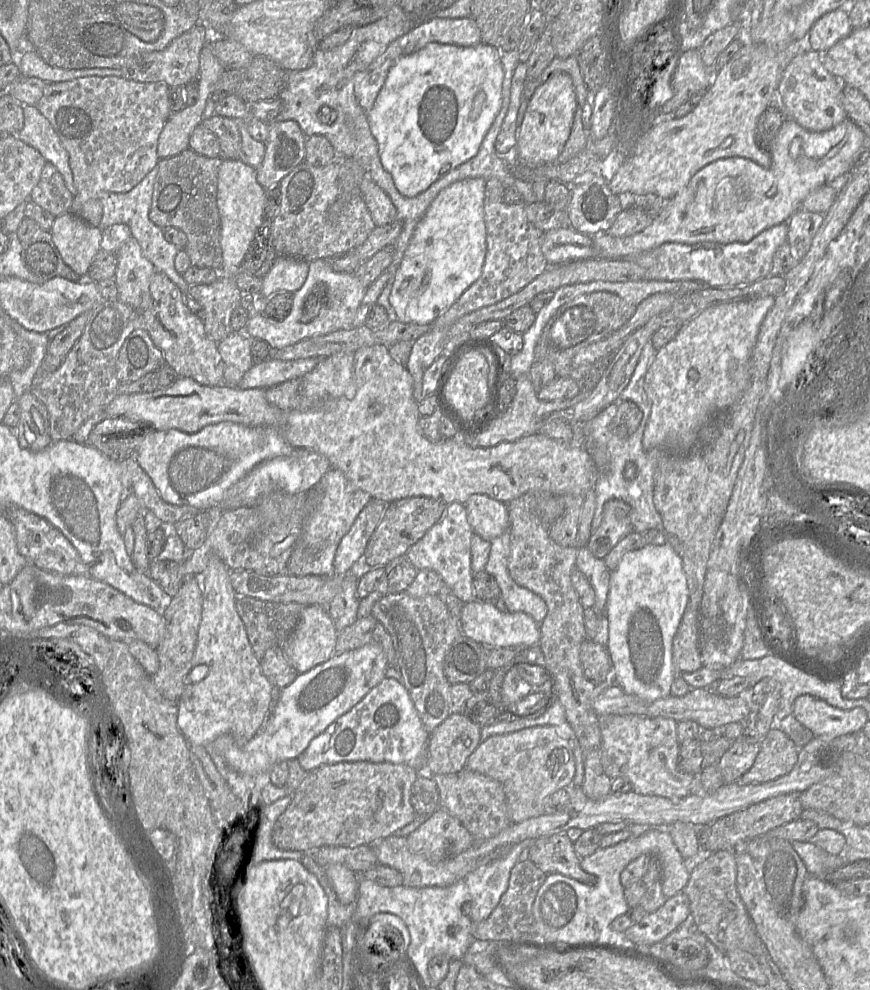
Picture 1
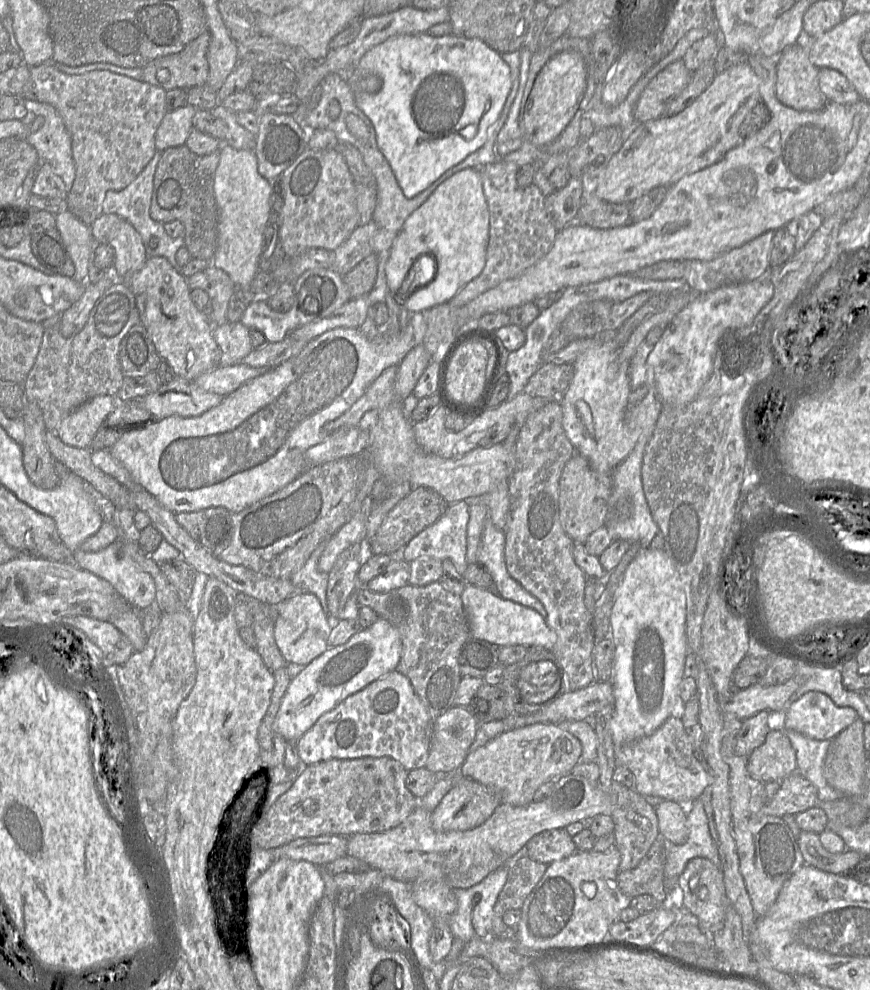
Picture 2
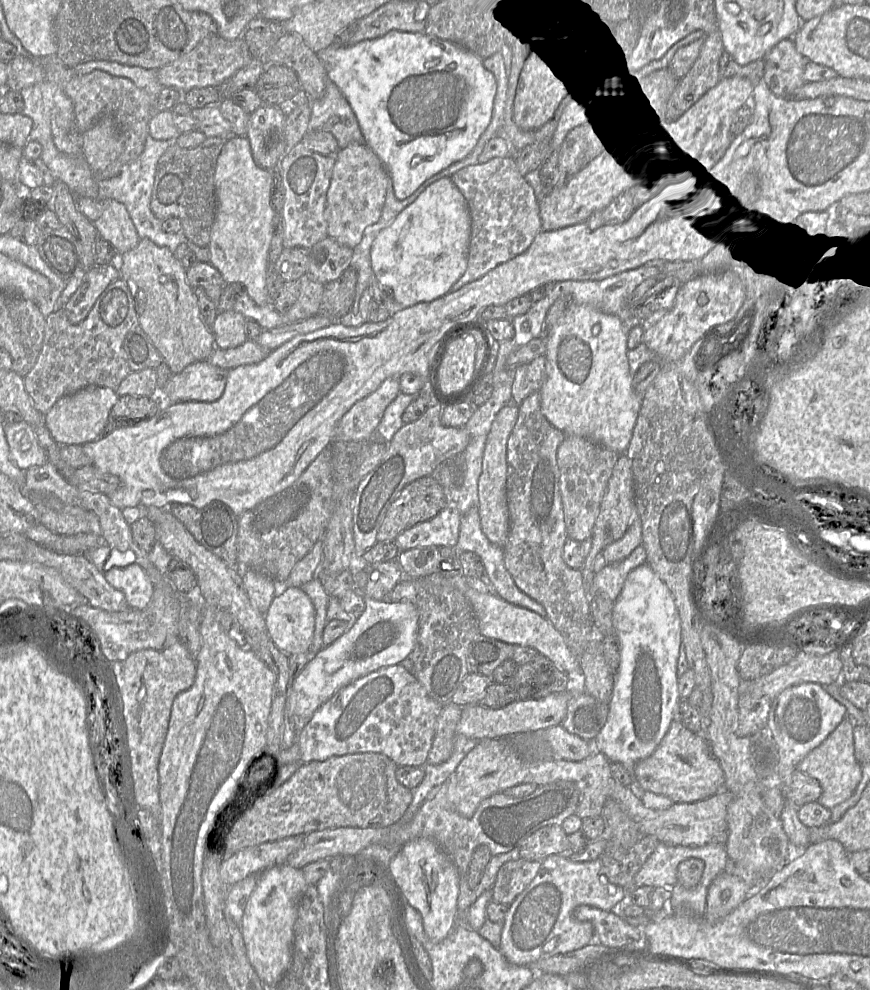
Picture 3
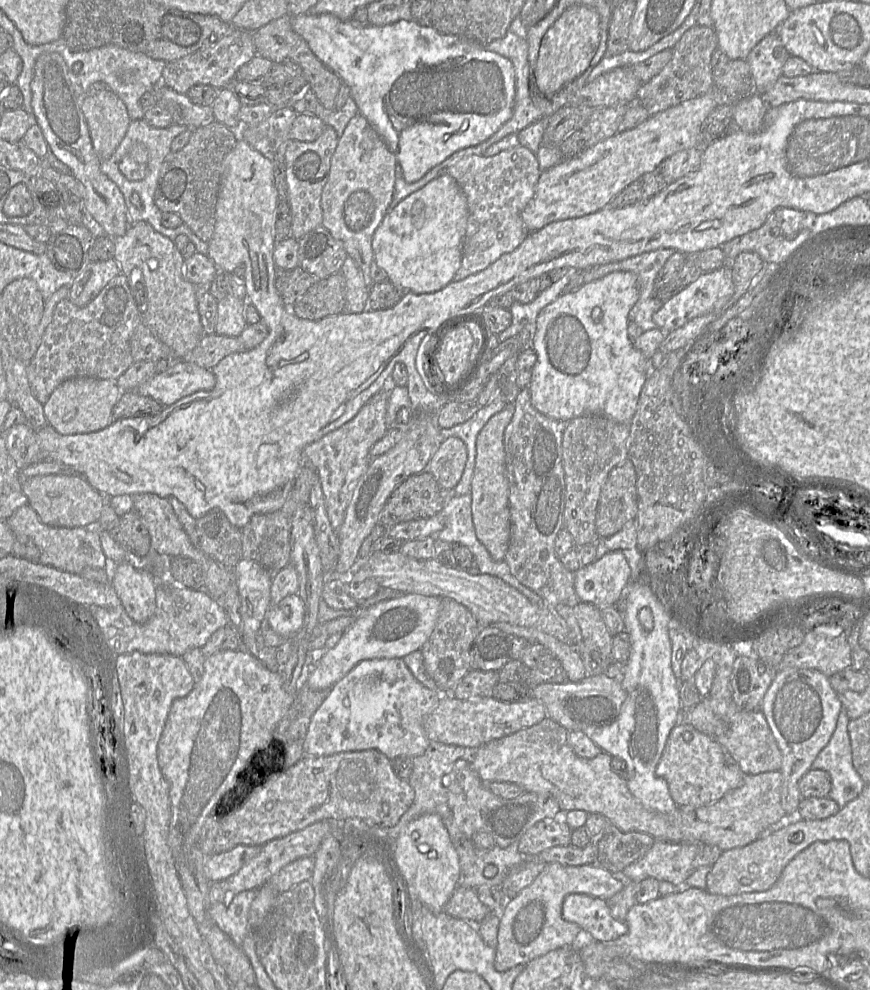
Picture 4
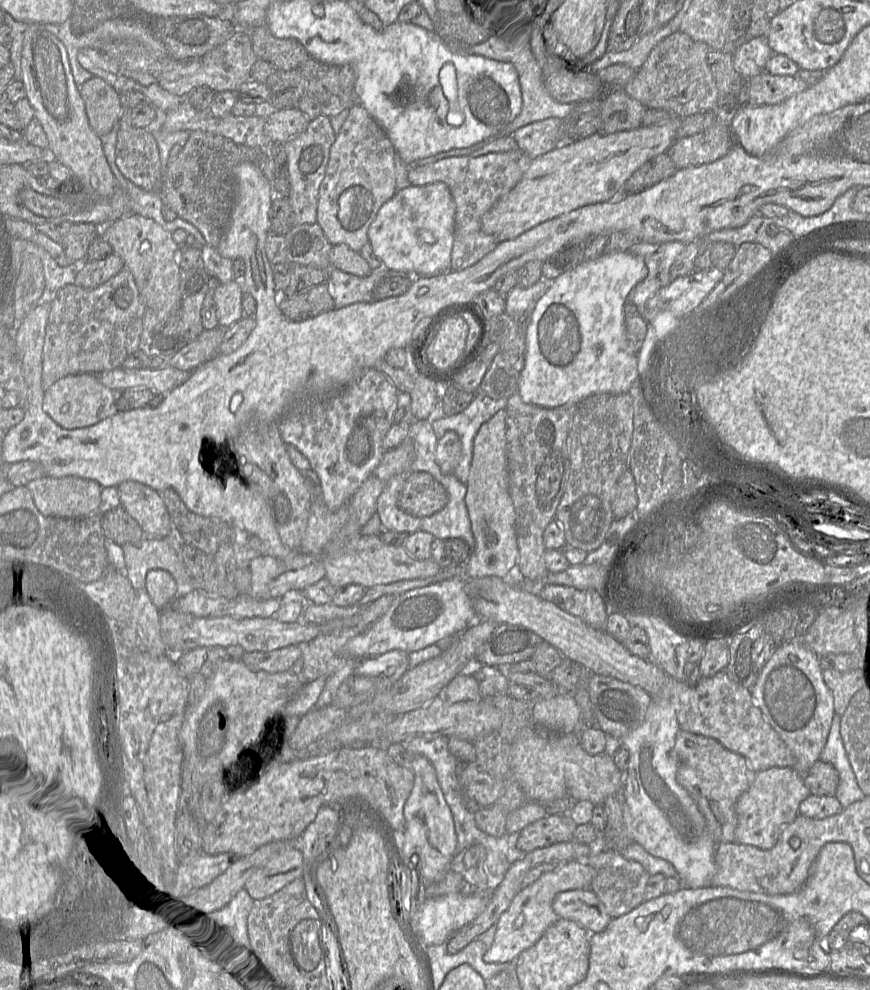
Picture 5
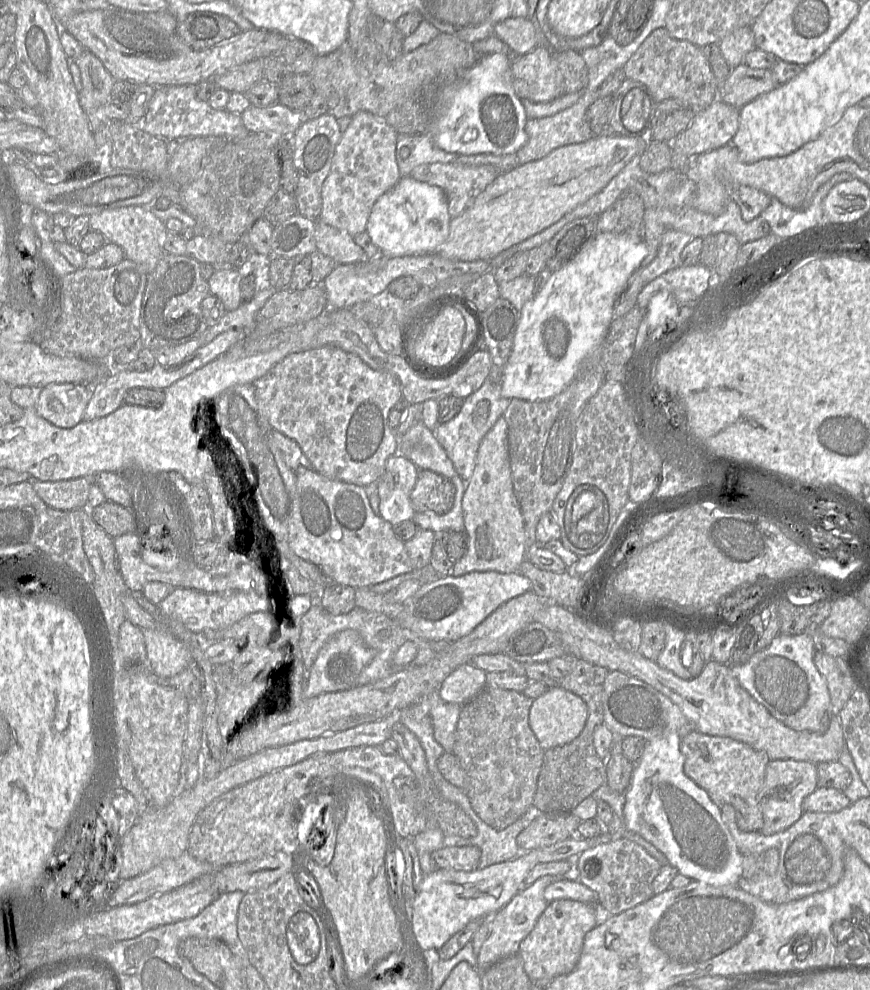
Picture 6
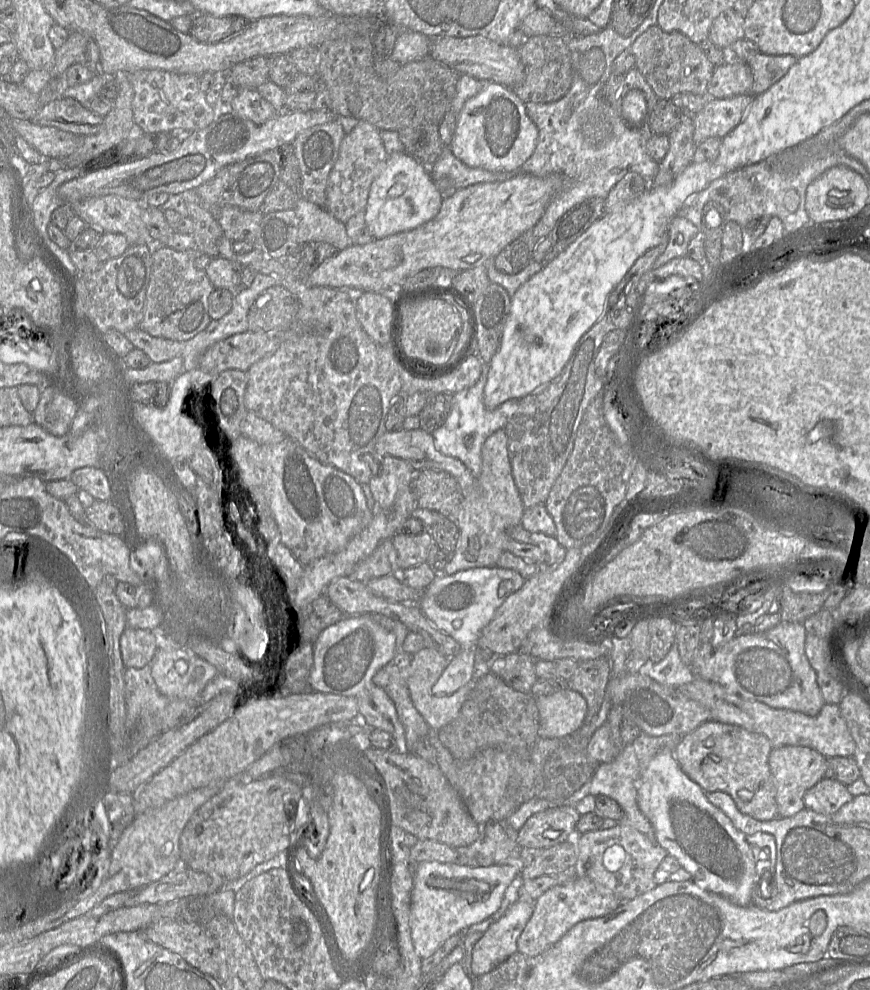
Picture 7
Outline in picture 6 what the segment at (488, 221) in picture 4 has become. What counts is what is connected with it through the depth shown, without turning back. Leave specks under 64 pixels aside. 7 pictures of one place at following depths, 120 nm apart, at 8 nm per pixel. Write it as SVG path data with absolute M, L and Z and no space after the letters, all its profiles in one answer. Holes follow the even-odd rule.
M452 162L420 165L411 171L410 176L443 189L453 219L470 207L500 173L503 172L492 165L471 166Z

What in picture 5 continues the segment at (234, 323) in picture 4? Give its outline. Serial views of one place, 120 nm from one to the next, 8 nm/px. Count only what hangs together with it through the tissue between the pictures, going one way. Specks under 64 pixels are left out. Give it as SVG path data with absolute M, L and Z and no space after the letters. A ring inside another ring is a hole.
M236 279L221 283L213 291L212 296L217 305L217 317L220 327L226 329L245 316L242 308L243 292L242 282Z

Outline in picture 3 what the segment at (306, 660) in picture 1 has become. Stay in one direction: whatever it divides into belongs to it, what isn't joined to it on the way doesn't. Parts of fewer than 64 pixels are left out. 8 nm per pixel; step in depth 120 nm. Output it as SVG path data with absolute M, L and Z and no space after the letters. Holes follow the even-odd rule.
M279 587L281 589L274 597L265 614L267 632L276 647L287 656L298 653L308 653L313 641L315 629L315 608L309 596L300 587Z

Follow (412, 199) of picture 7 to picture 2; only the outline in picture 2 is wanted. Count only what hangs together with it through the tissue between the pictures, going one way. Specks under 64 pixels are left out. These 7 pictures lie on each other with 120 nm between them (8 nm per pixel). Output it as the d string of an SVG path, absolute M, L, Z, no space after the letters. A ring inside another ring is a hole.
M466 168L464 170L461 170L453 174L451 177L443 181L421 204L421 206L417 208L412 214L410 214L405 220L400 232L398 233L392 244L390 255L385 266L386 283L388 291L392 293L392 295L394 295L394 299L396 300L396 302L399 303L400 305L405 306L405 308L411 314L429 309L439 304L449 302L467 283L476 278L482 272L486 261L486 248L488 244L488 239L489 239L489 211L483 192L481 176L478 169ZM422 256L427 256L432 259L434 263L434 276L429 283L420 288L417 289L415 288L412 292L410 292L408 286L417 276L416 270L419 269L419 262L421 262L421 265L423 265L423 263L425 263L427 260L427 259L420 260L419 258Z

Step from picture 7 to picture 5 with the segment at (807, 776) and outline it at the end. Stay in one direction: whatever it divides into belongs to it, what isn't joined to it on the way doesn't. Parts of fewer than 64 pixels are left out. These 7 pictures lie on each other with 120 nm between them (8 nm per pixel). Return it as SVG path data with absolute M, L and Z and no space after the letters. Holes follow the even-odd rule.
M773 767L756 773L752 785L738 798L735 804L735 812L738 820L735 829L736 842L761 849L772 848L778 841L782 830L799 815L799 805L809 795L811 793L804 784L804 777L792 767Z

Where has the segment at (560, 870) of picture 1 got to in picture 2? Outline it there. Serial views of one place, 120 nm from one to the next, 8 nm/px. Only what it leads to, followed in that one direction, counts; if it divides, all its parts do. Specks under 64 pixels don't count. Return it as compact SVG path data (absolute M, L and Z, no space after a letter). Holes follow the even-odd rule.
M565 828L540 832L528 841L526 848L529 858L546 865L567 858L577 851Z

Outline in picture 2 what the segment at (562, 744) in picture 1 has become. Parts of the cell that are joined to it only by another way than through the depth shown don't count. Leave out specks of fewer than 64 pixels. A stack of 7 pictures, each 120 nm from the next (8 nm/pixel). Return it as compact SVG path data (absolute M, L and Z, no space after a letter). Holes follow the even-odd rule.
M537 723L505 731L483 746L469 752L459 768L459 775L473 779L497 791L501 802L513 806L524 806L533 801L536 790L542 784L570 774L572 769L580 762L581 754L582 744L575 736L563 730L557 724Z

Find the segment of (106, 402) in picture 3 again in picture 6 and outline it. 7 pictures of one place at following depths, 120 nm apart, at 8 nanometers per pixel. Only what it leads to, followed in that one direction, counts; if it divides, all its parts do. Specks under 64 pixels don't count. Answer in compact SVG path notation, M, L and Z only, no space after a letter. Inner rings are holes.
M57 383L38 390L37 413L59 428L73 428L84 420L84 410L92 396L92 386Z

